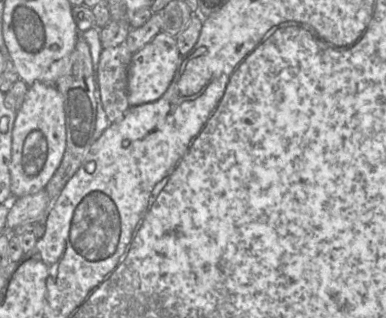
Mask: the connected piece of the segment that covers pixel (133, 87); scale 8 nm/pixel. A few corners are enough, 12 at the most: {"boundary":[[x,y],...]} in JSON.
{"boundary":[[162,31],[133,54],[130,107],[162,97],[181,65]]}

